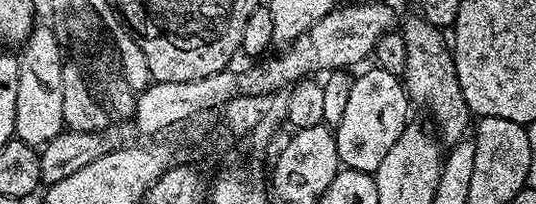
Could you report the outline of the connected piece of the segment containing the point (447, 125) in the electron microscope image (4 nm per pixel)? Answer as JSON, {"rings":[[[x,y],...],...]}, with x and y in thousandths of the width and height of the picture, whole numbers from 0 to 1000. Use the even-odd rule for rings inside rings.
{"rings":[[[772,83],[763,93],[750,123],[748,147],[744,132],[744,176],[754,211],[757,240],[757,319],[752,353],[752,422],[756,456],[763,480],[765,510],[787,525],[804,578],[815,598],[813,657],[821,667],[825,686],[832,681],[832,706],[843,711],[871,662],[877,637],[879,549],[871,495],[864,495],[864,456],[856,436],[856,377],[849,358],[849,319],[845,314],[845,260],[840,216],[826,176],[825,137],[808,132],[795,93],[784,83]]]}

